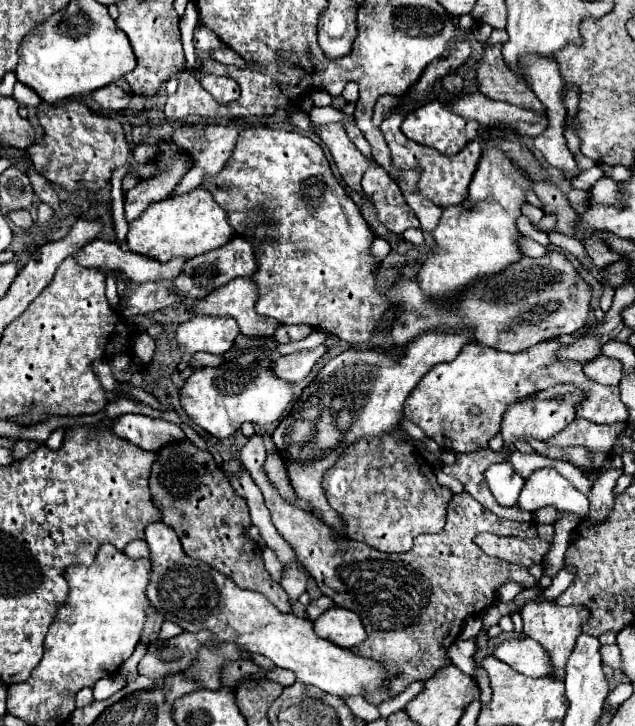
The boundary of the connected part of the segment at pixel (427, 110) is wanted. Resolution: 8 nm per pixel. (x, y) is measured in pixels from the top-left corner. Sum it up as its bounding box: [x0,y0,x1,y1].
[400,100,480,156]

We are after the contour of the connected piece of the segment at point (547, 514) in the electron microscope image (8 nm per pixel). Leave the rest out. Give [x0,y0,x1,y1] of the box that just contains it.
[534,508,556,524]

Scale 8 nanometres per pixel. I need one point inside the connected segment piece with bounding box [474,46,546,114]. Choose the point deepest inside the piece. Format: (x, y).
(495, 80)

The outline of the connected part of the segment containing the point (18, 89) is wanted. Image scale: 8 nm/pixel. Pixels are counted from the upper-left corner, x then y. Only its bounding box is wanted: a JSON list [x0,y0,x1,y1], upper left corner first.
[12,82,42,108]

